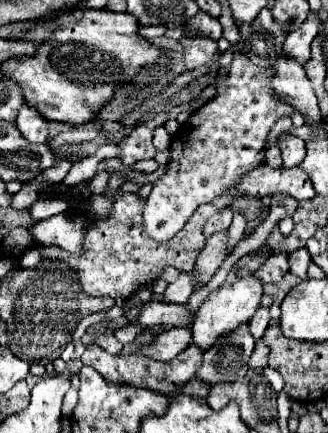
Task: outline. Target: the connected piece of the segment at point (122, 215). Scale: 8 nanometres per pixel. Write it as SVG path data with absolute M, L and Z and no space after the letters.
M118 194L112 206L112 212L106 220L88 220L86 236L84 236L84 252L80 256L68 254L60 248L40 248L42 258L50 260L62 260L70 264L80 274L80 284L88 296L110 296L110 298L122 298L128 300L140 286L156 282L158 274L166 266L174 266L180 272L190 272L194 268L194 262L200 254L200 250L206 244L206 238L202 234L202 226L210 216L220 212L220 208L226 208L232 200L228 196L218 196L210 204L202 204L188 224L184 226L178 236L174 236L166 244L158 244L152 238L144 236L142 232L142 208L144 200L136 194Z

